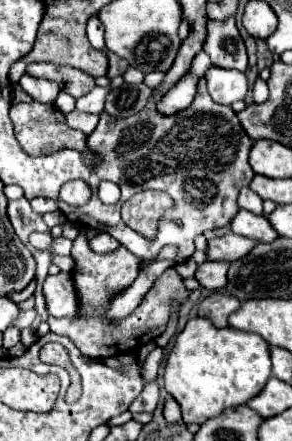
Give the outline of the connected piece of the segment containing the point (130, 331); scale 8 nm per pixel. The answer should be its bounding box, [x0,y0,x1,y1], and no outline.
[48,231,190,359]

